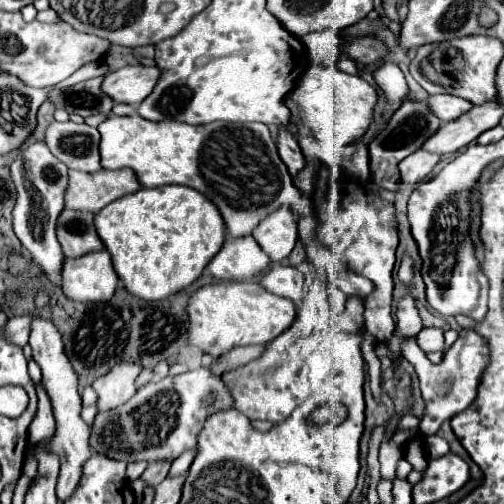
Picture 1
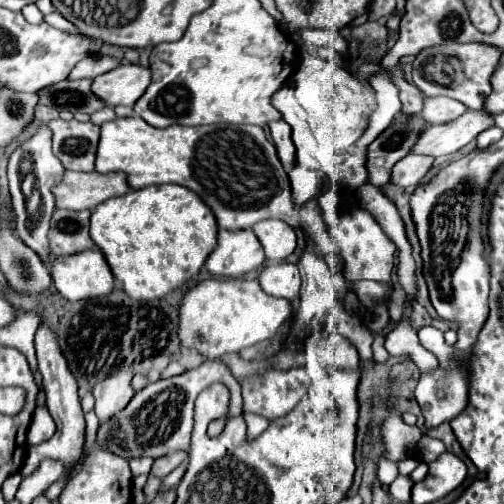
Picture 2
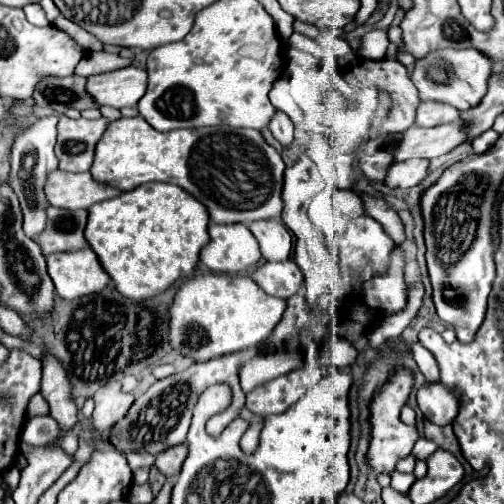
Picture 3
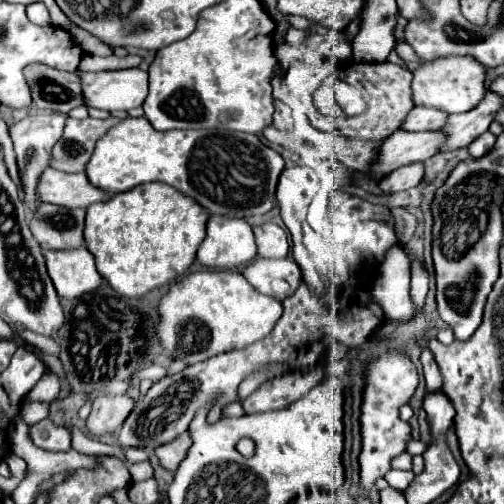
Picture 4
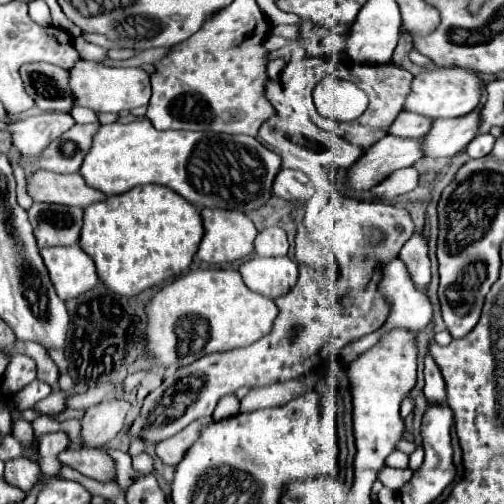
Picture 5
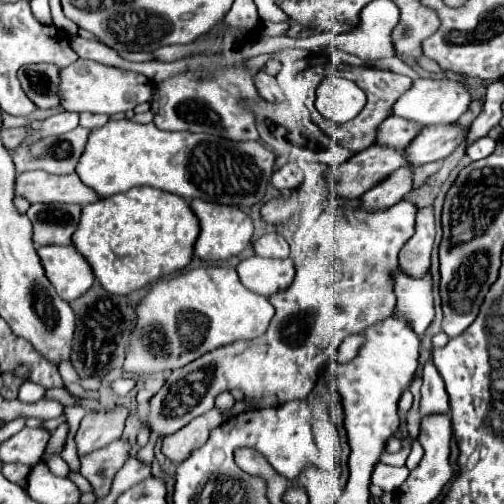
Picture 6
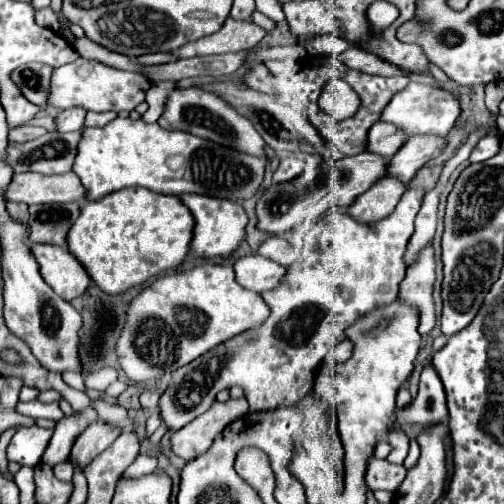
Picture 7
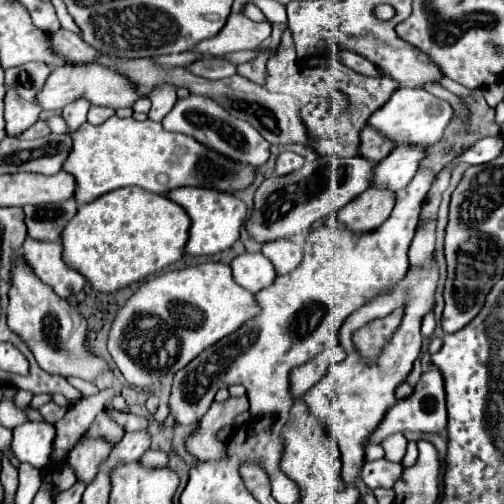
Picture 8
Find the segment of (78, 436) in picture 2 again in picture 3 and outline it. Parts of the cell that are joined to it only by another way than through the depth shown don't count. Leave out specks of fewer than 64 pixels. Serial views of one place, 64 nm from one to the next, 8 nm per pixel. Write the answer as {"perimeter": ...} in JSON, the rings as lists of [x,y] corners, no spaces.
{"perimeter":[[[46,358],[42,364],[42,396],[50,404],[50,416],[62,432],[78,426],[78,406],[72,398],[72,382],[58,358]]]}

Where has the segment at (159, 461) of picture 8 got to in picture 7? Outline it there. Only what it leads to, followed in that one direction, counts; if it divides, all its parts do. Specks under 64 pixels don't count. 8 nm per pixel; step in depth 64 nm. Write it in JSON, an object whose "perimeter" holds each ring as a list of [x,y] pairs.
{"perimeter":[[[140,454],[132,462],[132,466],[128,470],[124,470],[122,478],[140,478],[140,476],[146,476],[146,474],[150,474],[150,472],[156,470],[156,464],[158,464],[156,456],[152,456],[152,454]]]}

